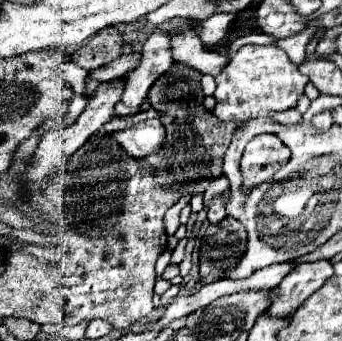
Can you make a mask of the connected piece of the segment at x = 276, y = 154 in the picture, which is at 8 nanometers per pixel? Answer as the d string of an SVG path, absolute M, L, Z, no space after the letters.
M272 133L256 135L244 149L240 171L242 191L250 191L272 175L288 161L288 147Z

